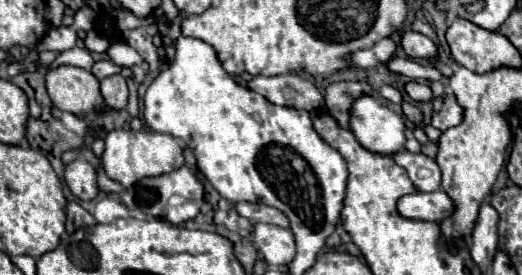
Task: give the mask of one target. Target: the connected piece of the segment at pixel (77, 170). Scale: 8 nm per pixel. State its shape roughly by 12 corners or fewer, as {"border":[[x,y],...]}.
{"border":[[86,160],[66,166],[64,180],[74,196],[98,196],[96,170]]}

